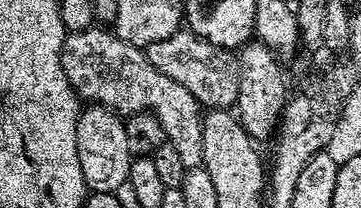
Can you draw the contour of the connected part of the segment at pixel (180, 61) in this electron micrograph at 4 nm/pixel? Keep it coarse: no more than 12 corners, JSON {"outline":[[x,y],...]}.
{"outline":[[188,30],[145,57],[206,109],[232,109],[237,56]]}

